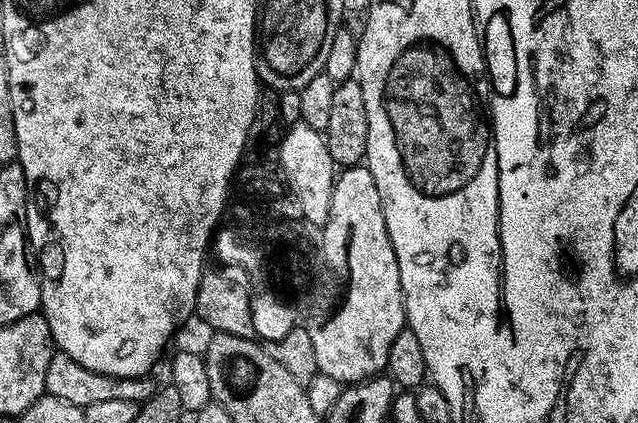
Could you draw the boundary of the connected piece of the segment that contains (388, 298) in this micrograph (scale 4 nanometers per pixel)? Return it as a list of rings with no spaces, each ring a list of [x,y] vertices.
[[[365,164],[349,166],[336,173],[333,200],[329,203],[329,220],[325,220],[321,228],[321,237],[327,242],[327,258],[331,258],[331,266],[335,266],[335,258],[339,258],[339,262],[347,258],[347,266],[351,266],[351,298],[347,298],[347,310],[343,310],[343,314],[339,314],[335,322],[327,322],[323,330],[315,330],[315,334],[309,334],[313,339],[313,353],[317,355],[317,368],[319,373],[333,376],[333,380],[340,384],[365,382],[386,371],[389,348],[393,348],[397,332],[401,332],[407,326],[407,309],[403,303],[401,276],[397,268],[397,256],[393,252],[393,244],[385,228],[381,192],[377,192],[373,172],[369,172]]]

